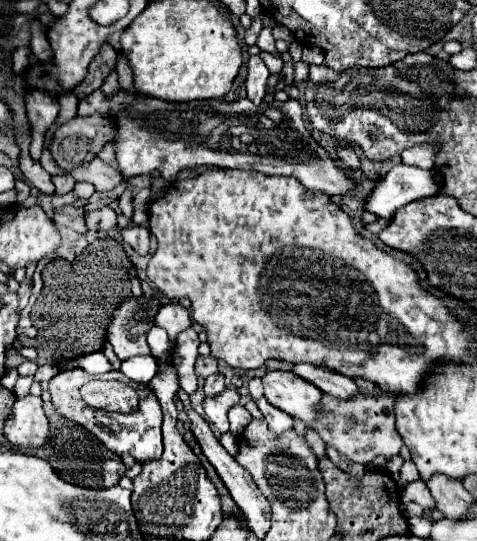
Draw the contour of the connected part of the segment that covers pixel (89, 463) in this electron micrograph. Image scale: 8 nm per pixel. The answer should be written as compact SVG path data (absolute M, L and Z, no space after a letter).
M44 402L44 412L48 416L50 422L50 436L48 436L48 444L40 450L36 450L36 454L44 460L48 460L54 468L54 472L70 482L70 484L78 484L84 488L112 488L118 486L120 478L126 474L126 466L122 462L122 458L114 452L110 452L96 436L92 436L84 426L70 422L64 416L58 416L52 402Z

